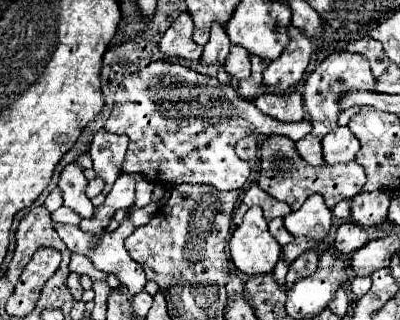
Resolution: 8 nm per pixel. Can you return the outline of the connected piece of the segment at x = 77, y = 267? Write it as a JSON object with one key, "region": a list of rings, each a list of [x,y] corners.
{"region":[[[71,253],[69,269],[73,271],[73,273],[91,277],[91,281],[103,281],[103,279],[109,277],[107,273],[101,273],[101,271],[99,271],[99,275],[97,275],[97,269],[93,267],[93,263],[91,263],[87,257],[77,255],[77,253]]]}

